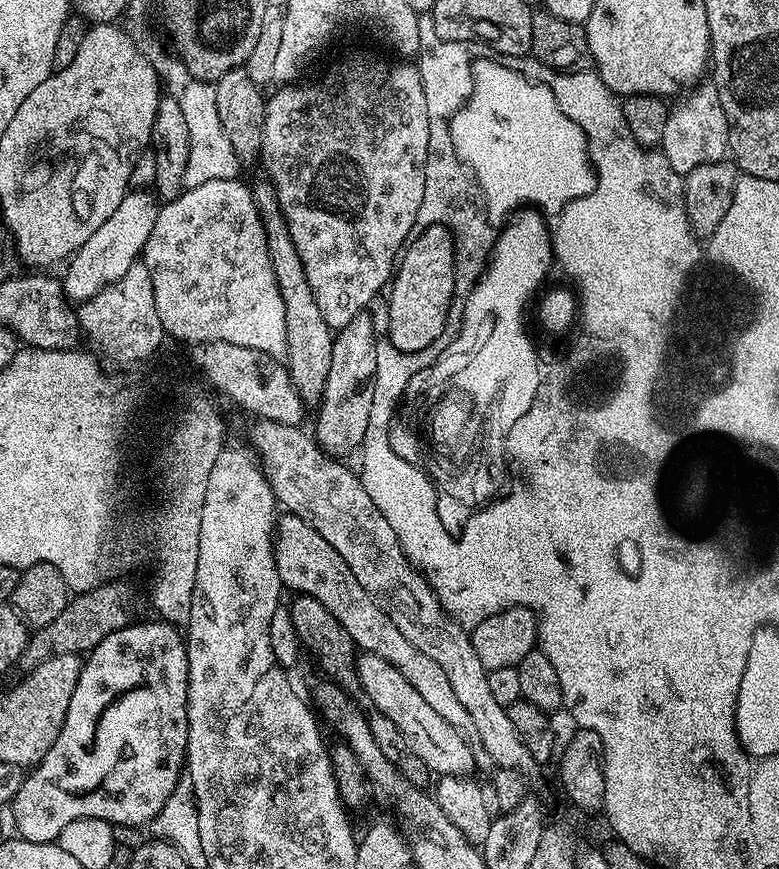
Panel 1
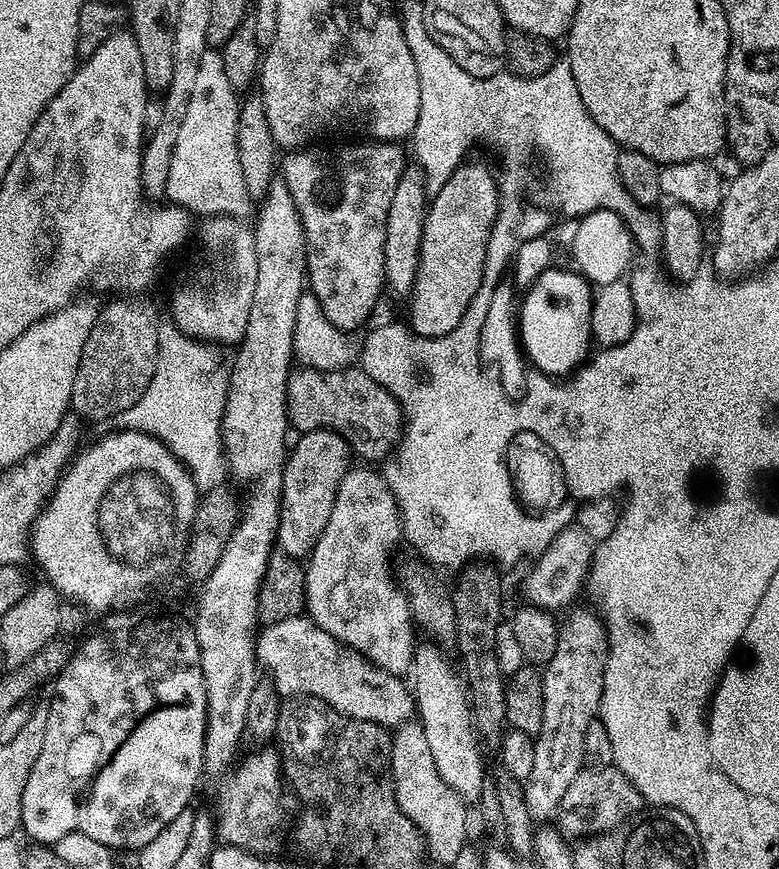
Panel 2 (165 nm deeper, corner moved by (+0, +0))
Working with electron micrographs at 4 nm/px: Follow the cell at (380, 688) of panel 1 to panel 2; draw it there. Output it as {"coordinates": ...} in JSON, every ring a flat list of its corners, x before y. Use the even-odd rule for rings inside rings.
{"coordinates":[[307,615,291,616,285,620,261,627,254,643,259,667,263,671,264,668,268,671,267,679,281,697,288,698,293,694,296,696,313,696,326,702,343,716,381,724,382,727,389,730,395,730,413,719,414,696,409,685,407,688,400,676,391,676,389,672,382,670,377,664,370,663,365,656,353,652,350,648,345,648,339,640,326,634,326,630,313,624]]}

